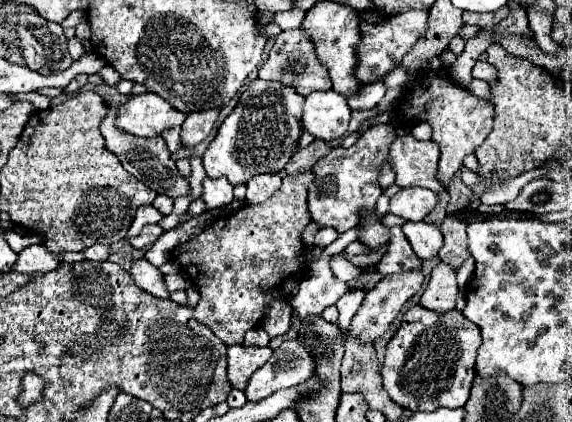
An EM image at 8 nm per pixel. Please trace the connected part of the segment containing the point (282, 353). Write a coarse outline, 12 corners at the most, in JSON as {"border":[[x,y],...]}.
{"border":[[297,339],[283,341],[251,375],[249,401],[307,381],[313,359]]}

